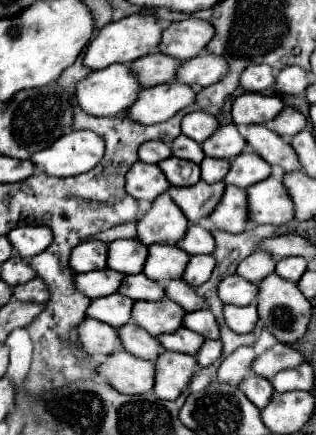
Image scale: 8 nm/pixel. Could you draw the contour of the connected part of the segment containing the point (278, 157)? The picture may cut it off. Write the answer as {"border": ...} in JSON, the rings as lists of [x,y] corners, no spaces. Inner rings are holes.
{"border":[[[247,126],[245,140],[253,146],[253,150],[269,164],[281,166],[285,172],[299,170],[299,158],[295,150],[285,142],[277,132],[265,126]]]}

